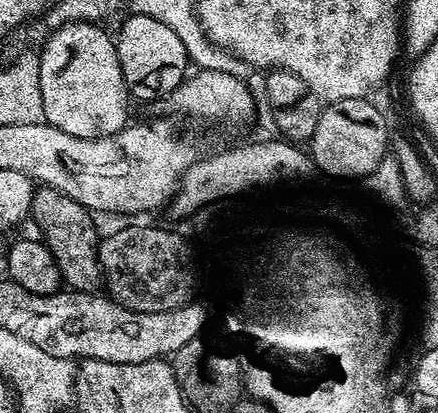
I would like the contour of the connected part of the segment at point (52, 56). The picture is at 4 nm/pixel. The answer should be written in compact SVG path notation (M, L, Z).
M93 21L63 23L52 34L45 48L39 51L38 61L38 85L42 89L44 122L63 129L63 133L84 139L102 139L124 130L130 122L128 99L131 99L131 89L125 84L114 36L110 32L108 35L101 25Z

